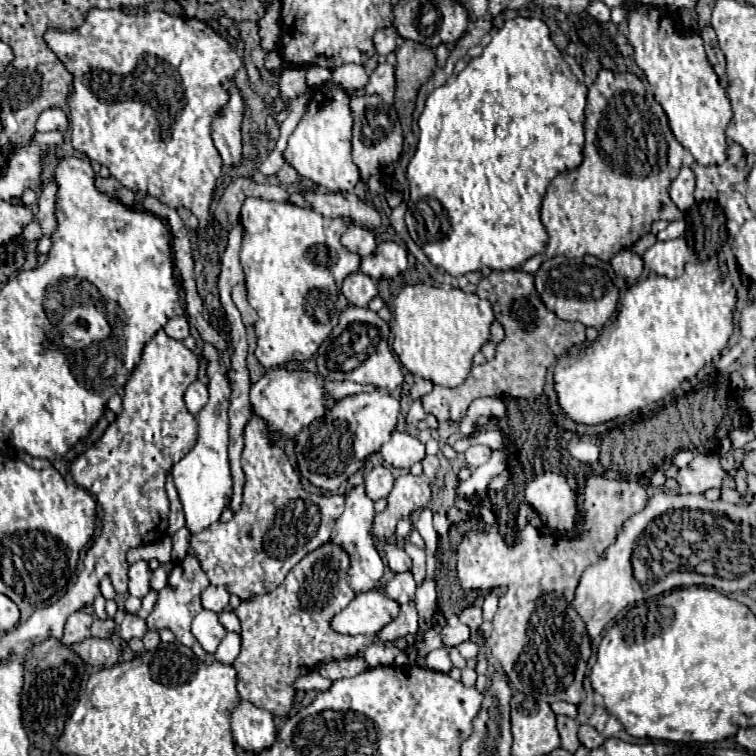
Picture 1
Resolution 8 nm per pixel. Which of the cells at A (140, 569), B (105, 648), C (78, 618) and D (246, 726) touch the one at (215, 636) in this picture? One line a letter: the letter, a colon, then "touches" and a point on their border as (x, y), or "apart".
A: apart
B: apart
C: apart
D: apart

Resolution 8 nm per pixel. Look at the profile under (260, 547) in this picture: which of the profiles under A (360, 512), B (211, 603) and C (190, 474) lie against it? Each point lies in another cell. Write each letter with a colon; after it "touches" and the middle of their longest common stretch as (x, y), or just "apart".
A: touches (338, 518)
B: touches (222, 585)
C: touches (206, 526)

